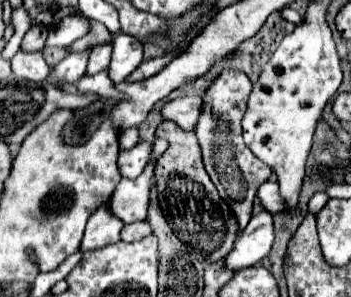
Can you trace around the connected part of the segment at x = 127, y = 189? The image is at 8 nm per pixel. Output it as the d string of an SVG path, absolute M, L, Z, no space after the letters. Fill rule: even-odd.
M152 159L138 179L122 179L114 189L108 211L124 223L136 223L146 219L148 209L148 191L154 181L154 159Z

